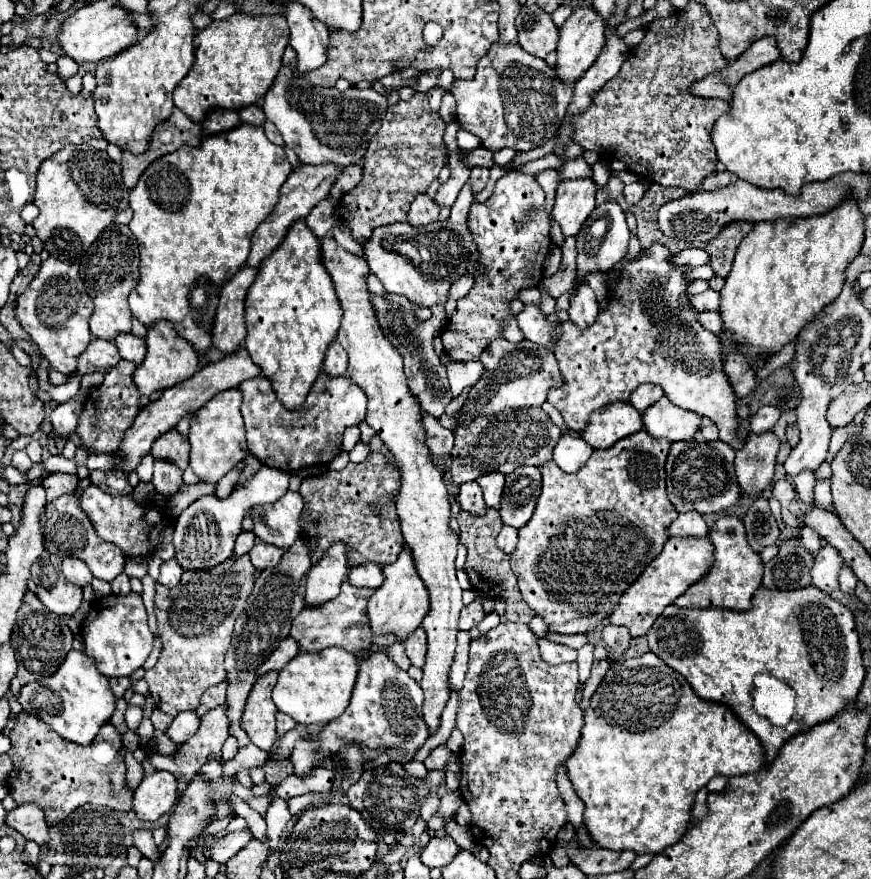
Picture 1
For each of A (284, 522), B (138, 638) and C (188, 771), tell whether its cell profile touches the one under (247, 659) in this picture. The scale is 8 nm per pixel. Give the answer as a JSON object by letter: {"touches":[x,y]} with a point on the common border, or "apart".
{"A":{"touches":[292,543]},"B":"apart","C":{"touches":[228,718]}}

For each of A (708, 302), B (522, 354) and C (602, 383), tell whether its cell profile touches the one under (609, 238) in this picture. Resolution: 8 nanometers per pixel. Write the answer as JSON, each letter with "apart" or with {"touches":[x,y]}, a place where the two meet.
{"A":"apart","B":"apart","C":{"touches":[618,262]}}

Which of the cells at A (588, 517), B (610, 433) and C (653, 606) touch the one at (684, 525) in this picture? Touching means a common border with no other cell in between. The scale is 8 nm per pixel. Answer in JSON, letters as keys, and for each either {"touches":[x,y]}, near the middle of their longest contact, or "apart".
{"A":{"touches":[670,524]},"B":"apart","C":{"touches":[688,536]}}

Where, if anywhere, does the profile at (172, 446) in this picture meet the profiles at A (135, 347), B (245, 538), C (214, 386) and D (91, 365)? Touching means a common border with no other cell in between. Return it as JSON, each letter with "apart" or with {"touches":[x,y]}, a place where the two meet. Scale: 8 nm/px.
{"A":"apart","B":"apart","C":{"touches":[160,436]},"D":"apart"}

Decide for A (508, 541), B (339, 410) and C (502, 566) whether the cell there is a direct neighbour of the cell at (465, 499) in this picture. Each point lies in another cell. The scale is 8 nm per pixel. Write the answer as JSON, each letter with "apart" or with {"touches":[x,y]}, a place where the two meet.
{"A":"apart","B":"apart","C":{"touches":[475,514]}}

